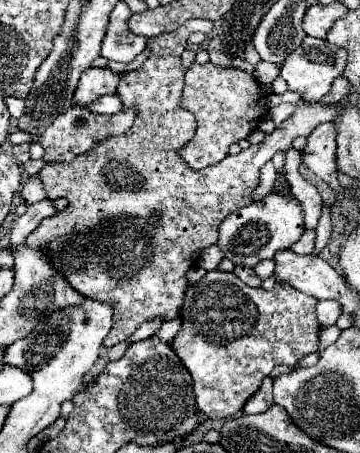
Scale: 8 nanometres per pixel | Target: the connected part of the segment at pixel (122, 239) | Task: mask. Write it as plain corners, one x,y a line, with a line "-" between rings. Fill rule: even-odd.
182,24
174,32
162,32
160,36
150,38
150,58
138,70
128,72
126,80
120,80
118,96
122,106
126,110
136,110
136,120
128,132
100,140
100,144
94,144
90,152
78,154
68,164
46,164
38,174
48,198
66,198
68,206
56,216
44,218
40,226
26,236
26,246
42,248
48,262
70,282
76,292
84,296
96,296
98,300
110,302
116,308
116,320
112,332
104,340
104,346
114,346
122,340
128,340
140,328
140,324
154,318
162,318
164,322
178,318
184,292
188,288
190,268
198,260
200,252
218,240
218,226
224,216
236,212
236,208
252,204
252,194
260,186
260,168
278,150
290,148
298,132
308,136
312,128
322,122
332,122
340,112
338,104
320,104
312,108
298,102
296,112
272,134
268,134
264,142
250,146
236,156
228,154
220,164
202,170
188,168
178,152
194,136
196,120
186,108
180,106
184,88
184,66
180,62
180,54
184,52
186,40
192,32
200,30
190,30
186,24

